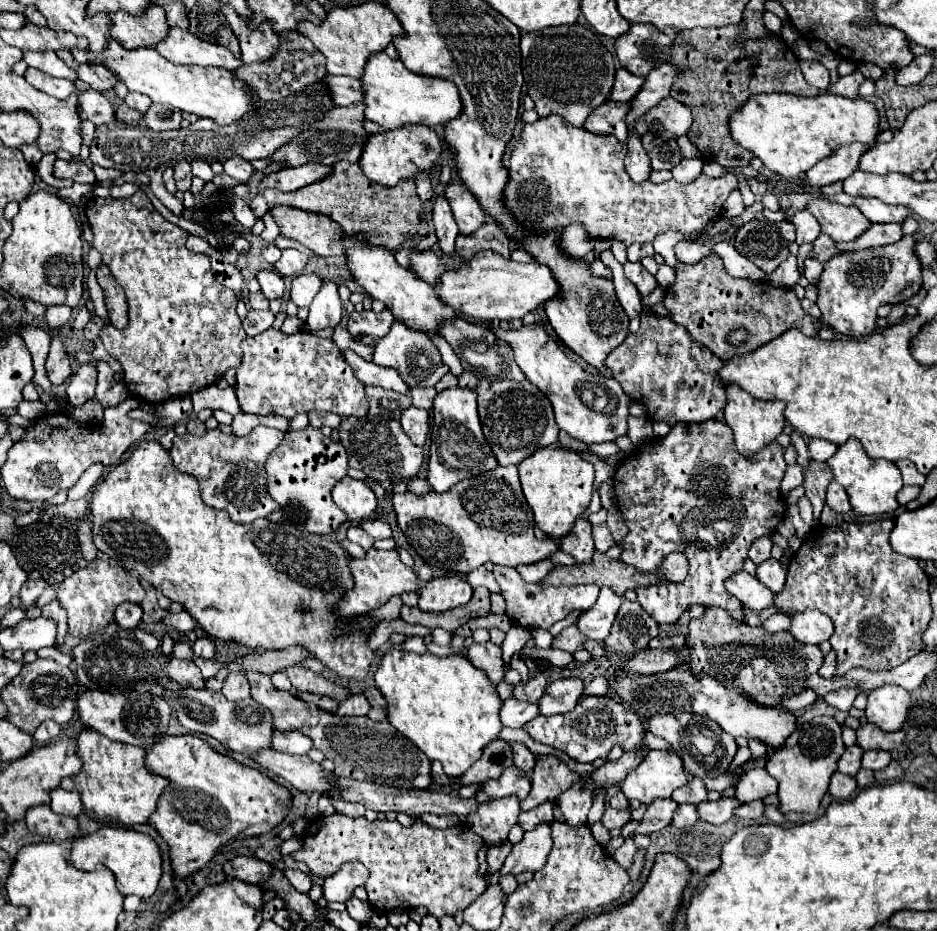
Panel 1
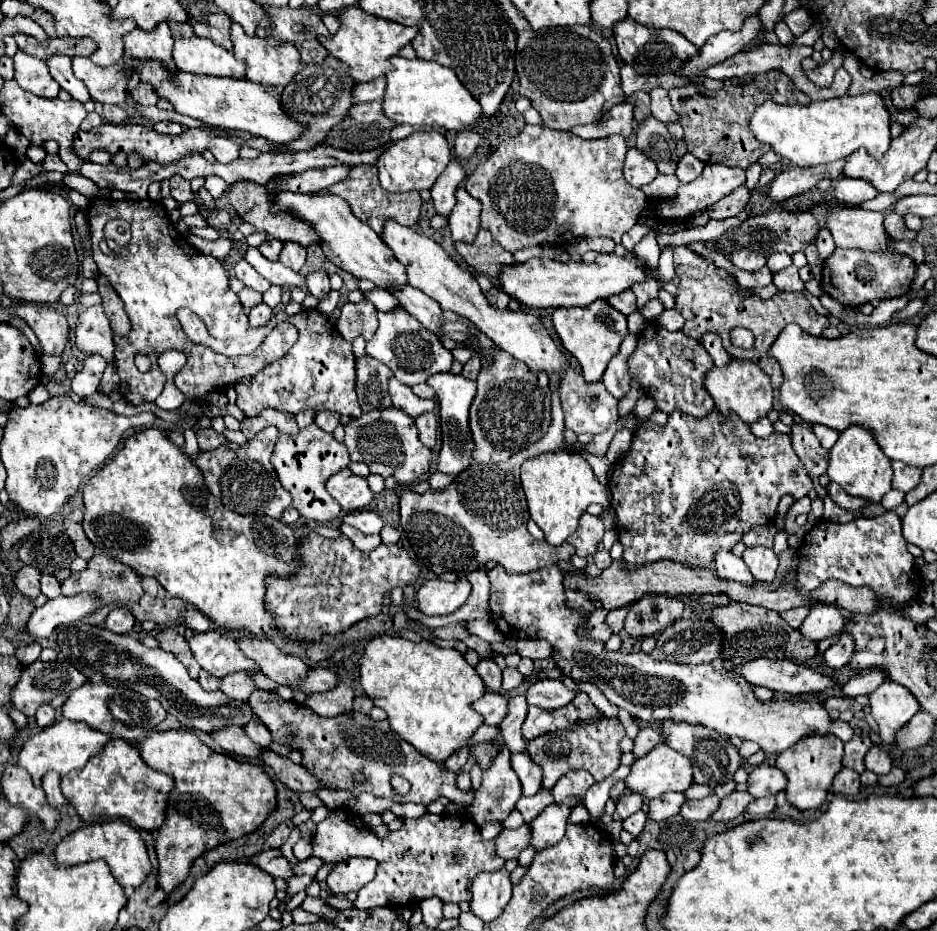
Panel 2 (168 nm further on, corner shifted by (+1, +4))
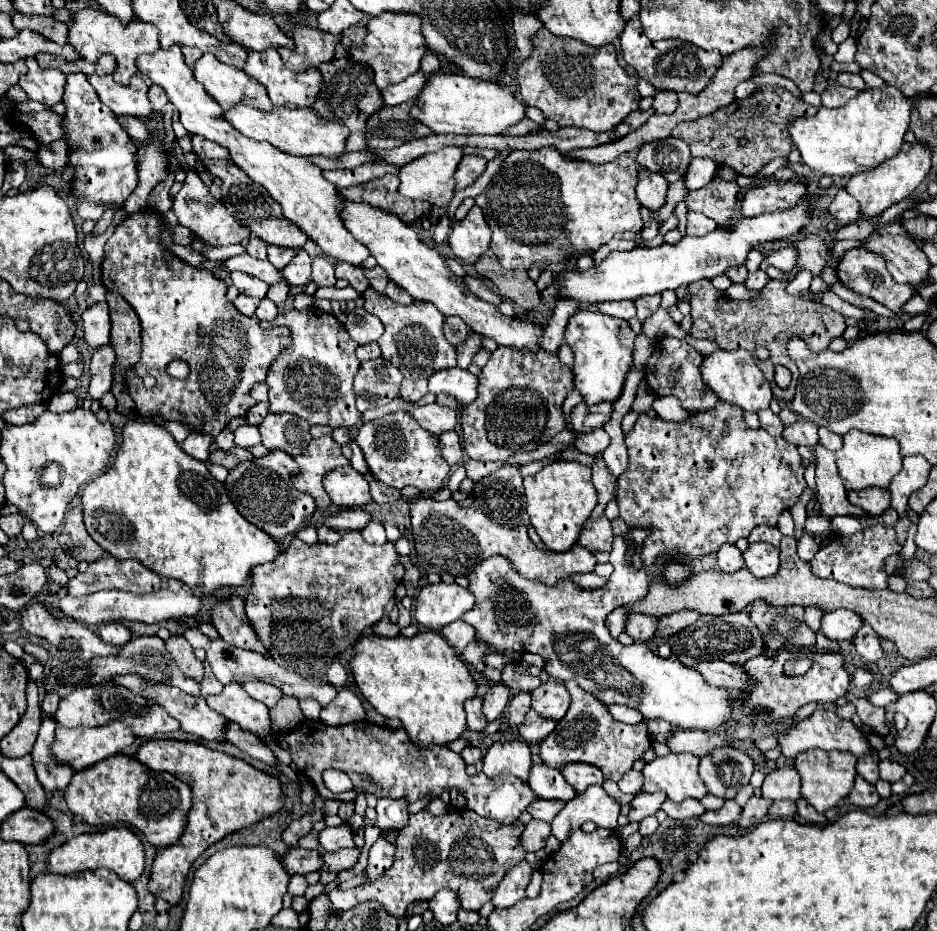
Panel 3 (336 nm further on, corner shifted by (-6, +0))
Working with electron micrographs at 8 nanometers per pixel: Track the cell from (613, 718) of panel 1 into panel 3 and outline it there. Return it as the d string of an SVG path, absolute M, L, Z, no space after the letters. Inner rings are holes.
M529 710L525 716L525 722L519 724L517 732L525 742L535 744L535 742L541 742L549 732L553 732L555 724L557 724L555 720L543 720L535 710Z

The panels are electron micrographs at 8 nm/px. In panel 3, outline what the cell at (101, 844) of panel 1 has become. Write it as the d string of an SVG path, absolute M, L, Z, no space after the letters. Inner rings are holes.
M109 828L105 832L81 834L61 844L59 848L51 850L49 866L47 866L47 870L53 874L73 874L73 872L97 870L97 868L109 868L121 880L135 882L145 868L145 850L141 840L129 828Z

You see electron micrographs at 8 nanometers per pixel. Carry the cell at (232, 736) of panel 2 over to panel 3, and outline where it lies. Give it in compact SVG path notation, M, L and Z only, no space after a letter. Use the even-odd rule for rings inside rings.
M165 684L147 686L141 690L141 696L167 710L169 716L179 720L185 732L201 736L205 740L223 742L223 728L219 728L219 724L223 724L223 716L211 710L203 698L189 696L179 688Z

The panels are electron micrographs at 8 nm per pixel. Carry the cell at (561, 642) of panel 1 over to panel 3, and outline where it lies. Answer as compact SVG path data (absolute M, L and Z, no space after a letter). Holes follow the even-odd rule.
M617 608L615 612L611 612L611 616L607 618L607 628L611 632L611 636L619 636L623 630L625 630L625 624L629 620L629 610L627 608Z

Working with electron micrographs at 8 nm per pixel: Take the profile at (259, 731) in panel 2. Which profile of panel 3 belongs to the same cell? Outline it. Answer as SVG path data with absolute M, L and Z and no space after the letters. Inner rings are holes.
M235 682L227 684L219 696L209 696L207 704L227 720L235 720L243 730L263 738L271 732L269 708L257 700L251 700L251 696L247 696L247 692Z

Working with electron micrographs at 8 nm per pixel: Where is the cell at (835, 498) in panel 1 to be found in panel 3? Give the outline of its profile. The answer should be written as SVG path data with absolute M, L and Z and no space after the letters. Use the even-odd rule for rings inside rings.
M863 488L863 492L849 492L849 502L861 506L871 516L881 516L889 508L889 490L885 488Z

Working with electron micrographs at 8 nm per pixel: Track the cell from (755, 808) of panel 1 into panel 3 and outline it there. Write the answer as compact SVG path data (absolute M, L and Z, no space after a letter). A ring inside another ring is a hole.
M781 800L773 802L769 818L793 818L797 812L797 804L793 800Z

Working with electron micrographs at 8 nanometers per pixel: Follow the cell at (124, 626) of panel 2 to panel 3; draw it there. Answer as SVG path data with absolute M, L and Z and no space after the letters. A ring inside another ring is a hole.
M103 624L99 626L99 638L111 646L123 646L131 640L131 630L125 624Z

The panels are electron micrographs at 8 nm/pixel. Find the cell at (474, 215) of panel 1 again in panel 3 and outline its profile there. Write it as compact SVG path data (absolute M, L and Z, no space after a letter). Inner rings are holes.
M473 206L461 222L455 222L451 226L449 246L461 262L475 264L479 256L489 250L489 244L491 244L491 230L479 206Z

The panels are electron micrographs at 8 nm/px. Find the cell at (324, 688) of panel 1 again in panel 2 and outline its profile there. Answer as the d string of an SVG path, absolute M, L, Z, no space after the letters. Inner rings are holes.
M242 632L238 646L276 684L294 684L304 680L308 674L308 664L302 658L280 652L268 638L256 638L248 632Z

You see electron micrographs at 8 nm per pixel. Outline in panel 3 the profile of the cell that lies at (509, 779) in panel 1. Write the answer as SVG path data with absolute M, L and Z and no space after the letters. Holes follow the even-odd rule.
M535 764L529 774L529 784L535 790L539 798L549 798L549 800L563 800L569 802L577 796L575 788L567 784L567 780L553 768L545 764Z

